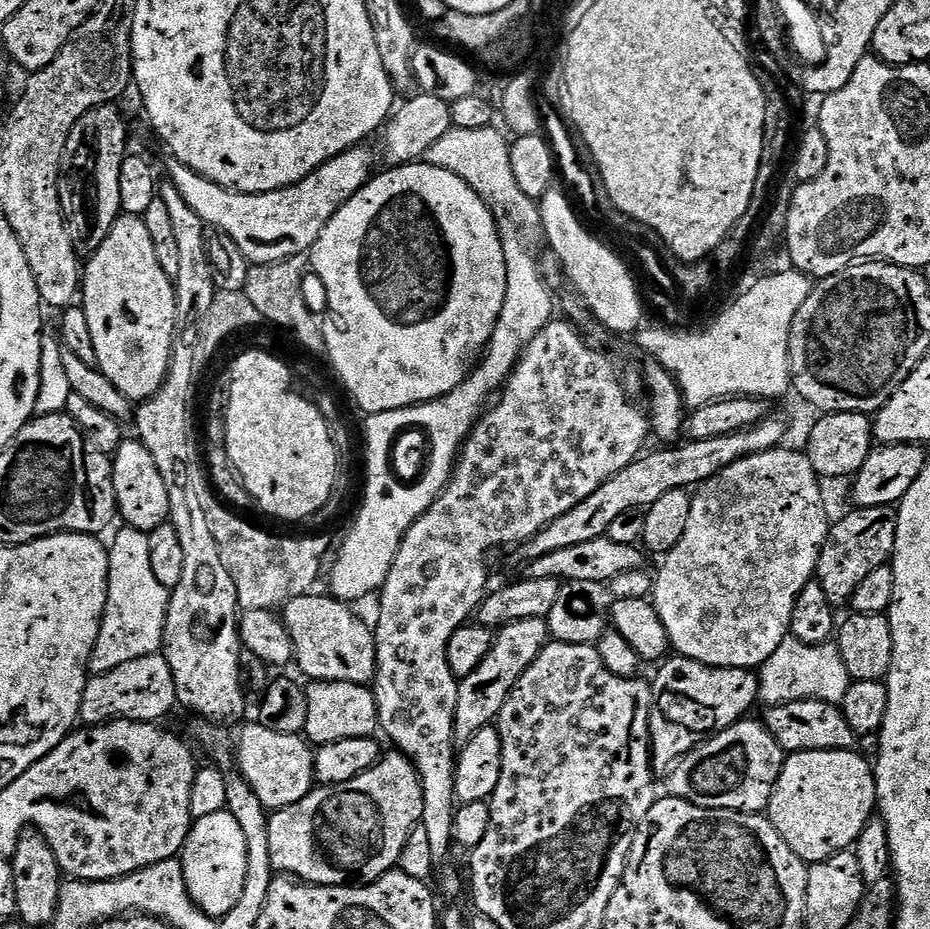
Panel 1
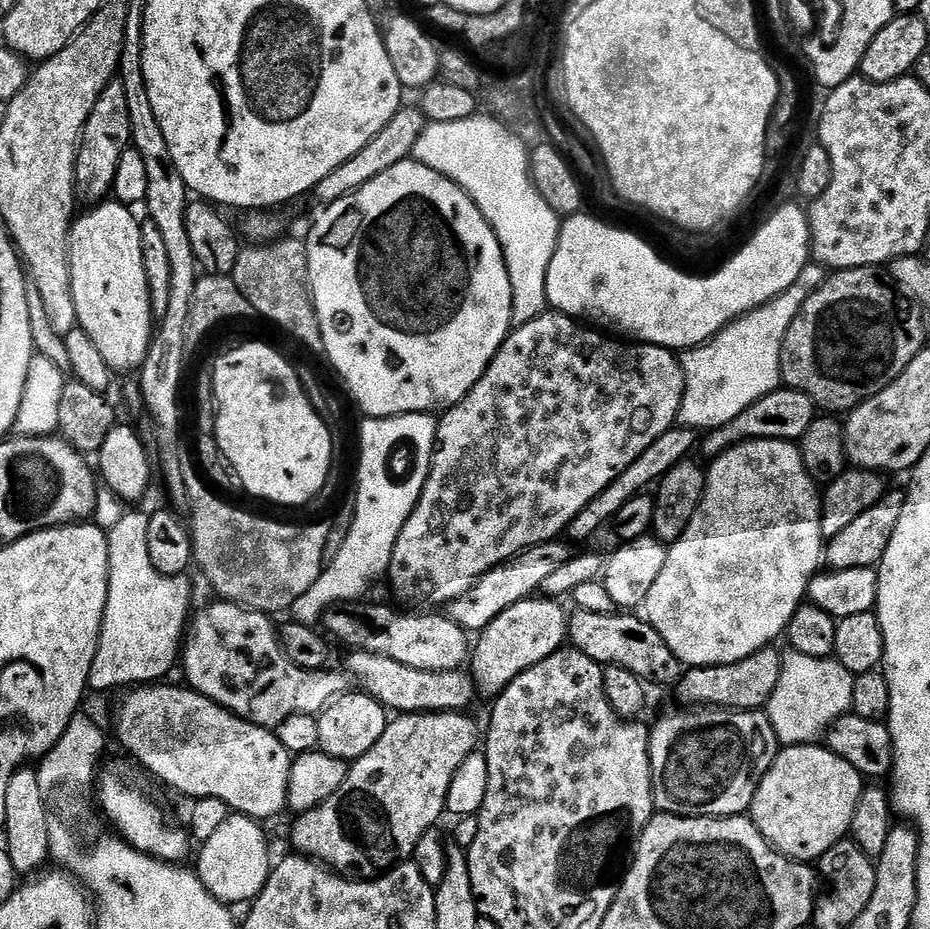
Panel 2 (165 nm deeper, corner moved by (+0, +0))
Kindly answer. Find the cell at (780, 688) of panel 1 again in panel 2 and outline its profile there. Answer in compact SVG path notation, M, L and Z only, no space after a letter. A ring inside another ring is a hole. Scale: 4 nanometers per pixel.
M792 654L792 657L789 655L784 662L782 678L777 682L774 694L766 705L766 715L768 721L772 723L772 729L776 732L777 741L784 746L810 744L820 738L816 736L822 735L824 731L827 733L836 721L843 719L853 711L856 679L857 677L845 670L840 661L835 658L819 660L799 654Z

